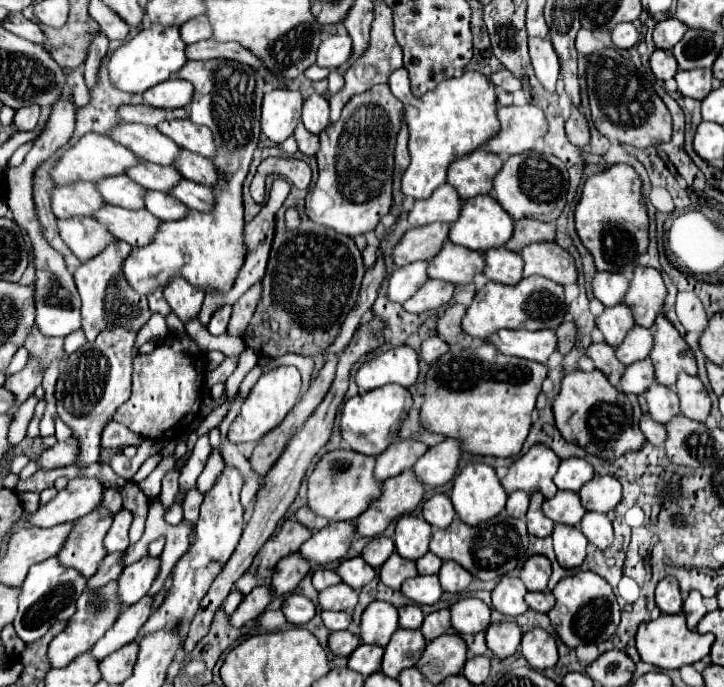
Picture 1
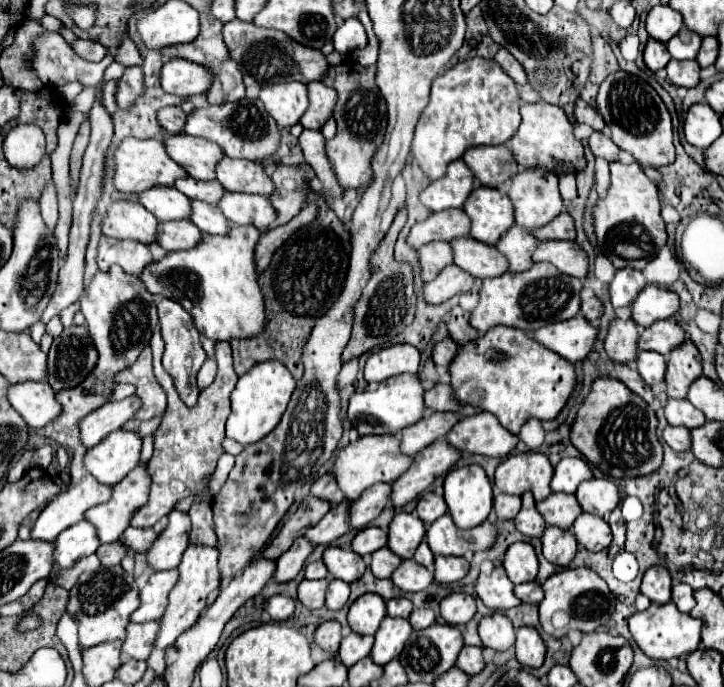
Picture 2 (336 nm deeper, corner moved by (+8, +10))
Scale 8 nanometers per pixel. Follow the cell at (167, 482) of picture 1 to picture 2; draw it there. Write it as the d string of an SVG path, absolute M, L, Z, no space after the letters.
M116 542L116 544L102 544L102 546L96 550L96 556L100 558L102 566L110 568L110 566L120 564L120 560L126 556L126 552L128 552L128 550L126 550L120 542Z

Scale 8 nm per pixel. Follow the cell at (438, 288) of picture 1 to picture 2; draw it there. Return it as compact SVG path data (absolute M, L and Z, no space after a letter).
M450 264L440 272L436 280L424 284L424 298L428 304L442 304L456 294L470 292L472 282L474 278L468 272L464 272L456 264Z

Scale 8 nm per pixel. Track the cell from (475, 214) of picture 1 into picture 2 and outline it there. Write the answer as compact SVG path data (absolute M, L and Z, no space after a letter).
M478 186L472 190L464 204L464 212L472 220L470 236L484 244L496 244L500 236L514 224L508 194L488 186Z

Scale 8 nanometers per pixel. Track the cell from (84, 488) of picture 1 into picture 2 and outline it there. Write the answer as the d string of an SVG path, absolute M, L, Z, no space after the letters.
M116 430L88 450L86 470L102 484L116 484L140 462L140 450L140 434Z

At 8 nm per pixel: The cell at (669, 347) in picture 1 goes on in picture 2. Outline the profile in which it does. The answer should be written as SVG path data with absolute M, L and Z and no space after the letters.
M688 340L680 348L672 350L666 370L666 384L668 384L668 398L686 398L690 384L702 374L700 352Z

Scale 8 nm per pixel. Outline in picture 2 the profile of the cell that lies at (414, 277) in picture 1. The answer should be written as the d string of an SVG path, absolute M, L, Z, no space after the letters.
M430 242L418 250L422 264L422 280L434 280L442 268L452 264L452 244L450 242Z

